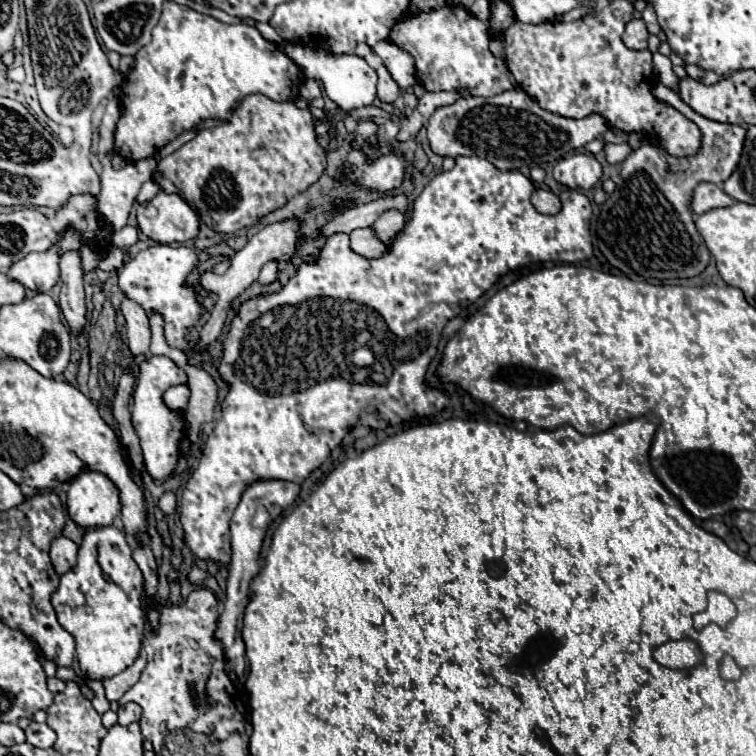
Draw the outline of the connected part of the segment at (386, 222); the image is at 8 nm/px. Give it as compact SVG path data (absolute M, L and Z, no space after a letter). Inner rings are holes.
M388 209L386 213L380 215L376 225L372 225L372 229L376 229L378 237L388 245L388 241L392 241L392 237L396 237L396 233L404 227L404 223L406 223L406 217L402 211Z

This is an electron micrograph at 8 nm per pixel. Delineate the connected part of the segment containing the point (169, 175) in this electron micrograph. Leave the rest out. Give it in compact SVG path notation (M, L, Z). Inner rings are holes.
M248 95L224 125L200 131L192 141L172 155L158 161L154 181L166 193L178 193L210 227L226 235L258 225L268 213L284 207L294 195L304 193L326 171L326 155L314 135L314 119L306 109L298 109L292 101L272 101L270 97Z

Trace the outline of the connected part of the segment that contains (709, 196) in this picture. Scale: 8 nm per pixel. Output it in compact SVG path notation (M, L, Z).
M700 183L694 189L694 195L692 195L692 209L698 215L702 215L702 213L706 213L710 209L716 209L716 207L728 207L732 203L734 203L734 199L730 195L726 195L714 183Z

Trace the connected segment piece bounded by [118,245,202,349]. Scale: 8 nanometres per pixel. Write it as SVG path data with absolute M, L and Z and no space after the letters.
M154 245L128 259L124 267L118 271L120 277L118 285L126 293L126 297L138 301L146 309L146 313L154 309L164 315L166 341L170 347L178 347L178 349L188 349L184 341L184 333L186 329L196 325L202 313L202 305L196 301L194 289L186 285L186 279L194 271L194 267L196 267L196 253L192 249Z

